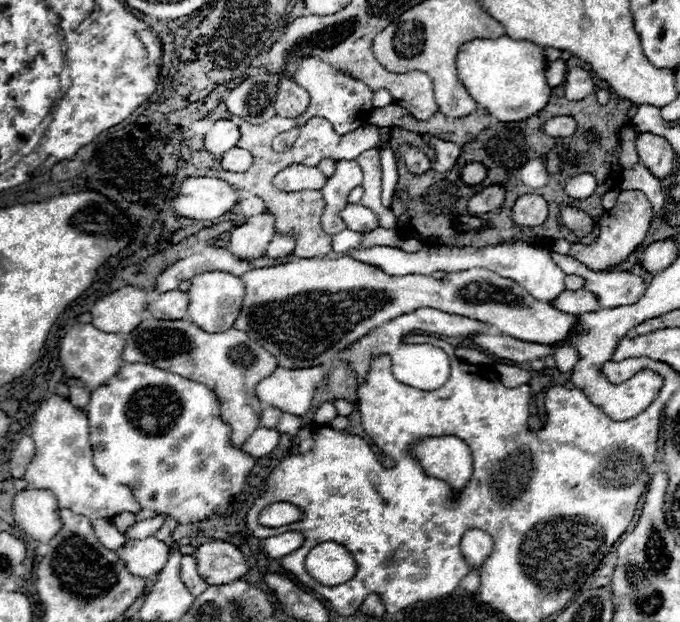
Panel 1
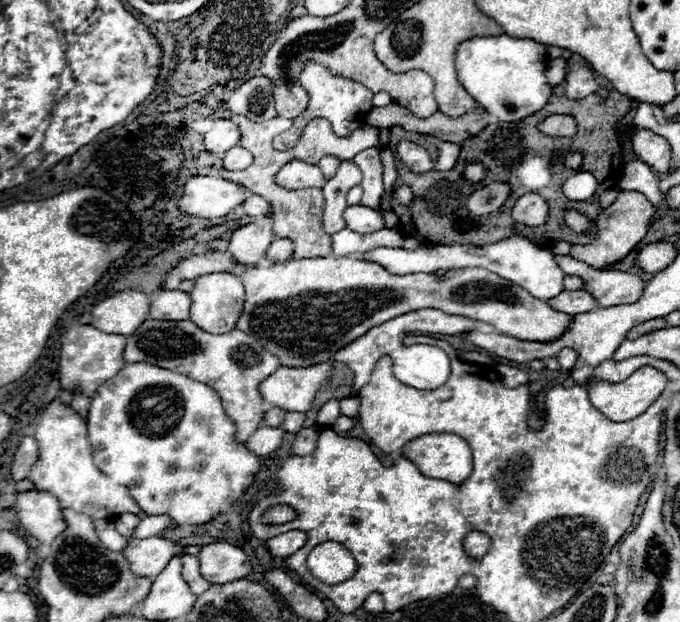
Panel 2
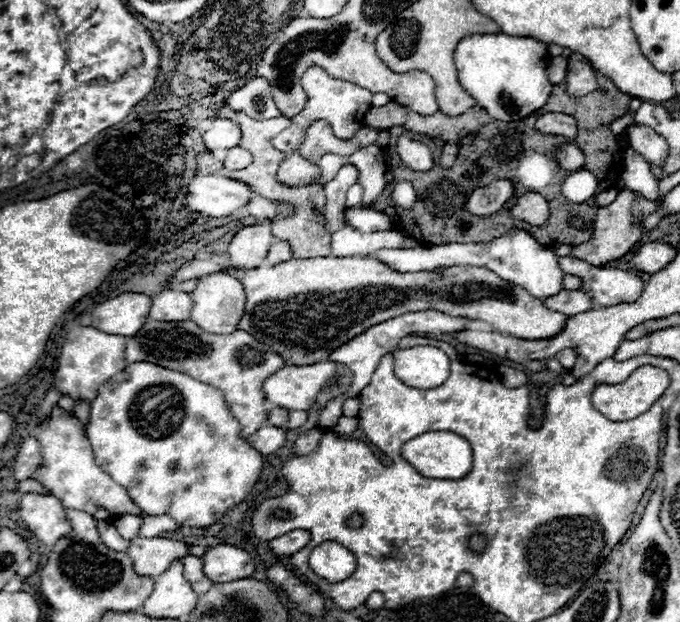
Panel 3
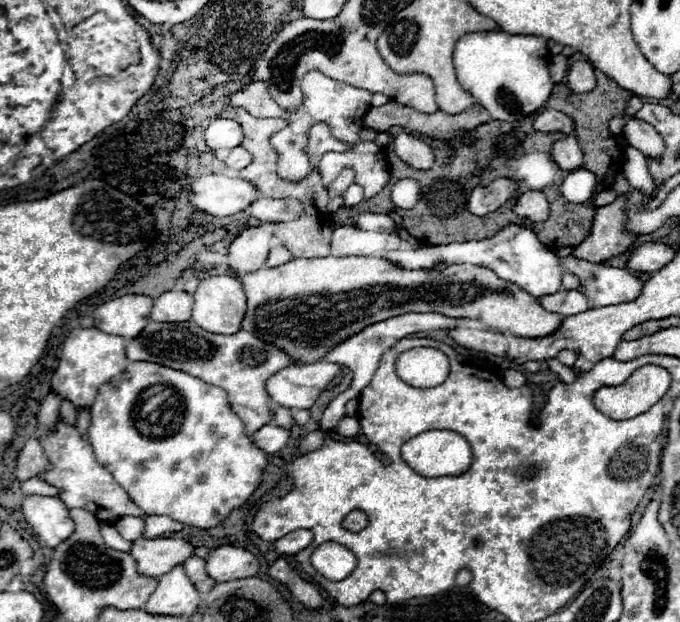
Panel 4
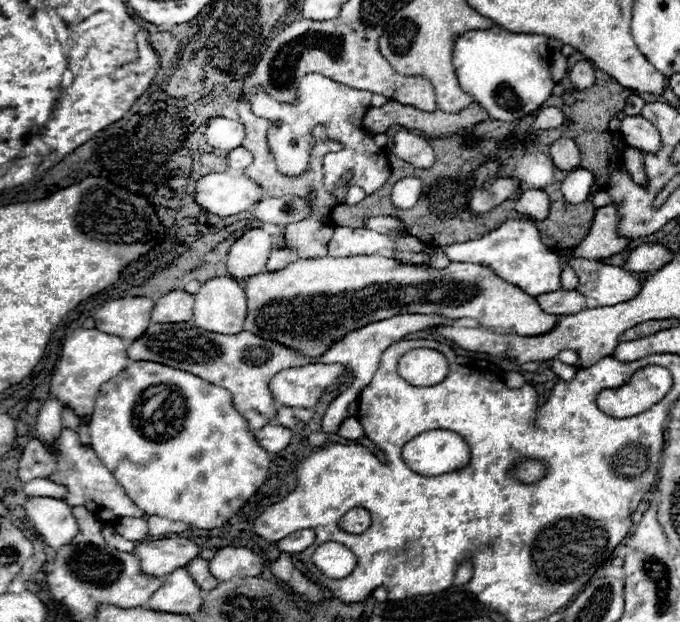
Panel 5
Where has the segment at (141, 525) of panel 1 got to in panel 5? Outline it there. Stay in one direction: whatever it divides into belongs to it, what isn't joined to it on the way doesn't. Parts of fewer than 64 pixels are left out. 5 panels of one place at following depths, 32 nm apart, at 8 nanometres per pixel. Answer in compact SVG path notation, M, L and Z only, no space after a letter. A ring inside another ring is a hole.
M148 516L146 518L148 528L150 528L150 536L158 536L158 534L174 534L174 532L184 532L190 528L190 524L186 522L172 522L160 516Z

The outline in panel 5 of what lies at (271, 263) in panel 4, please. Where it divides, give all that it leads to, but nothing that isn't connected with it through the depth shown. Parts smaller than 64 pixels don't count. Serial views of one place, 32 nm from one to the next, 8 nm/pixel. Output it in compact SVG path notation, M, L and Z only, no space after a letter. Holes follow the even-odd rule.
M282 248L272 250L272 252L270 252L270 258L268 258L268 262L266 262L266 270L268 270L268 272L278 272L278 270L286 268L288 262L290 262L288 256L290 256L288 250L282 250Z

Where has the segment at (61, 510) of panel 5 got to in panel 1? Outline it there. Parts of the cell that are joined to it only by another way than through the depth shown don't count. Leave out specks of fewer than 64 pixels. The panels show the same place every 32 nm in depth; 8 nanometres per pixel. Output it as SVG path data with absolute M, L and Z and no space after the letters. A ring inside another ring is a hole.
M28 488L16 492L12 504L16 524L34 540L48 544L62 528L58 500L48 490Z

